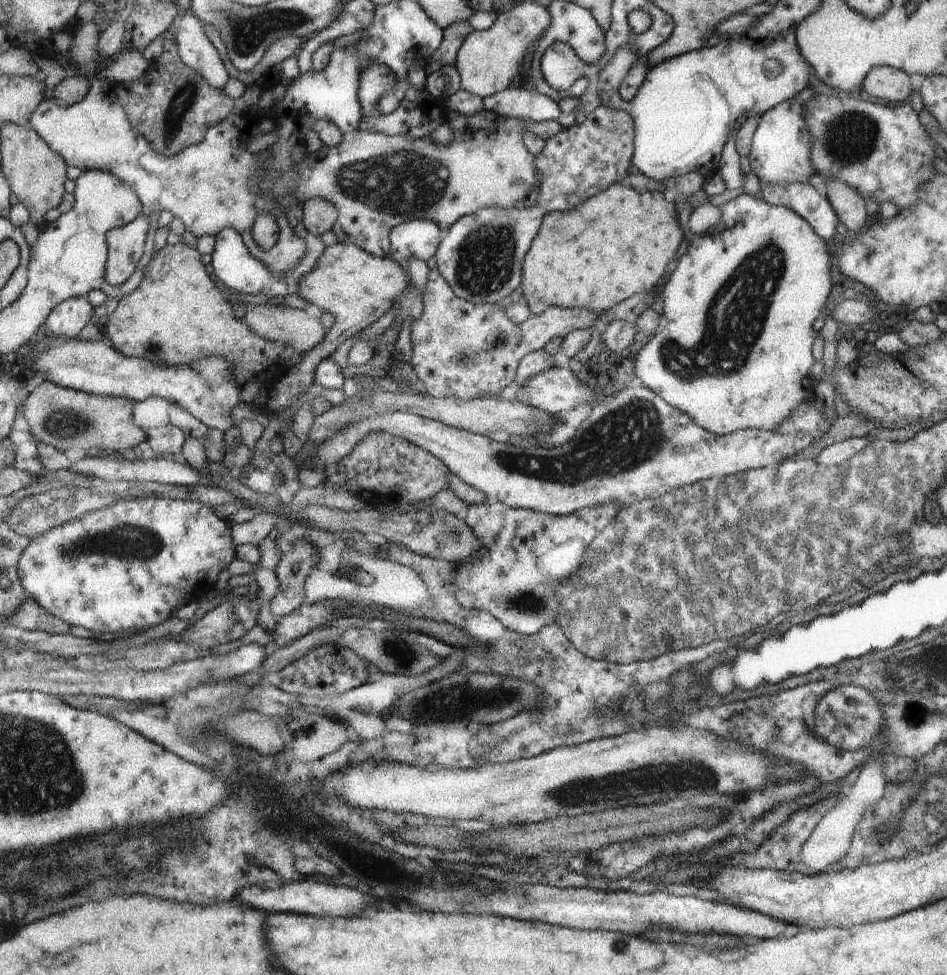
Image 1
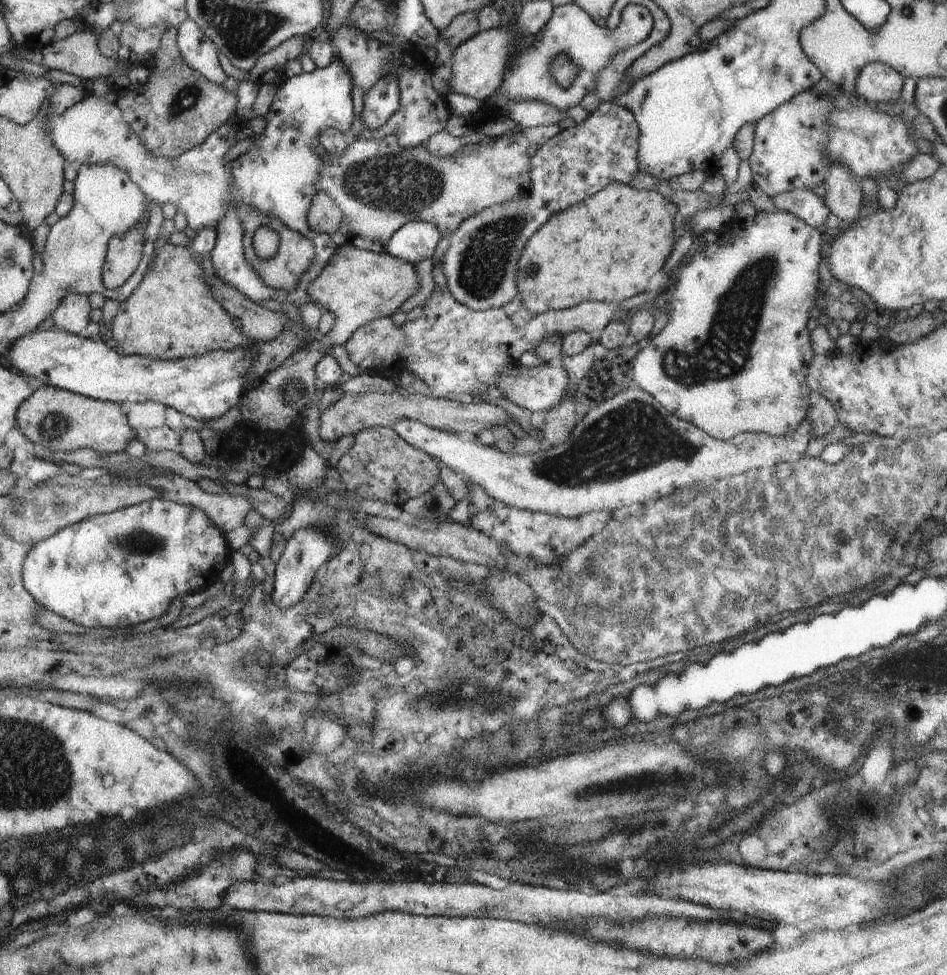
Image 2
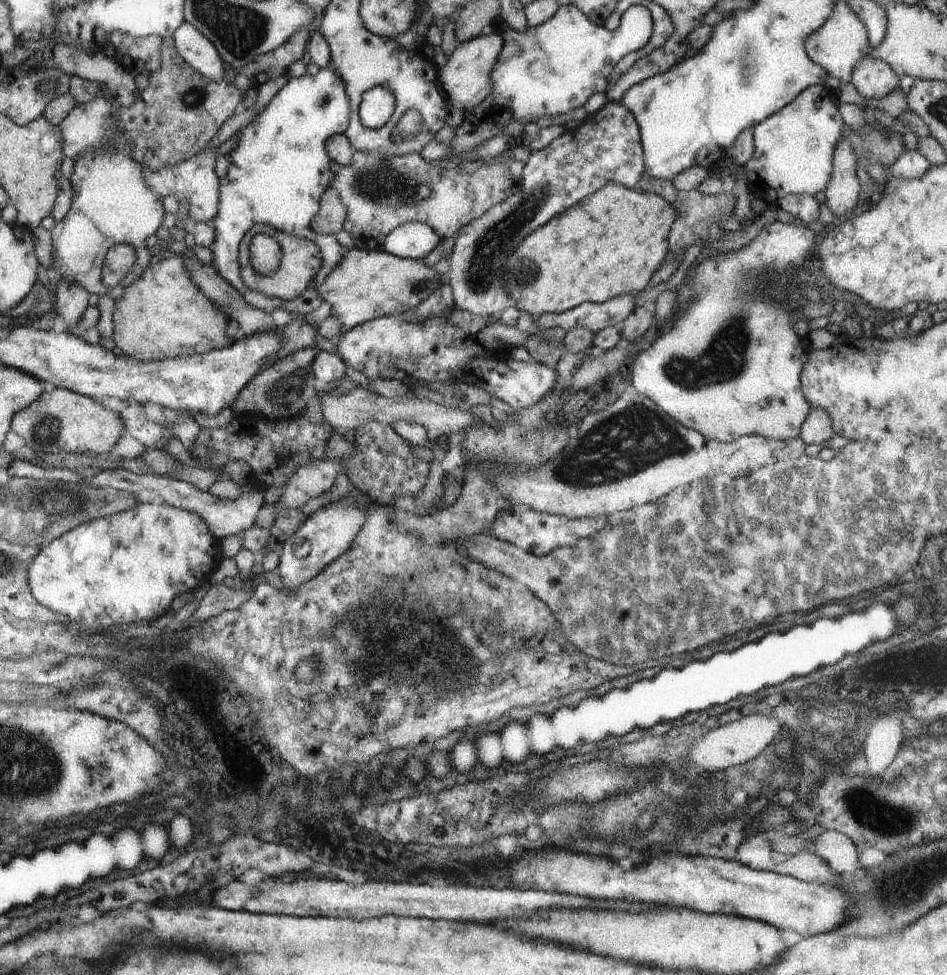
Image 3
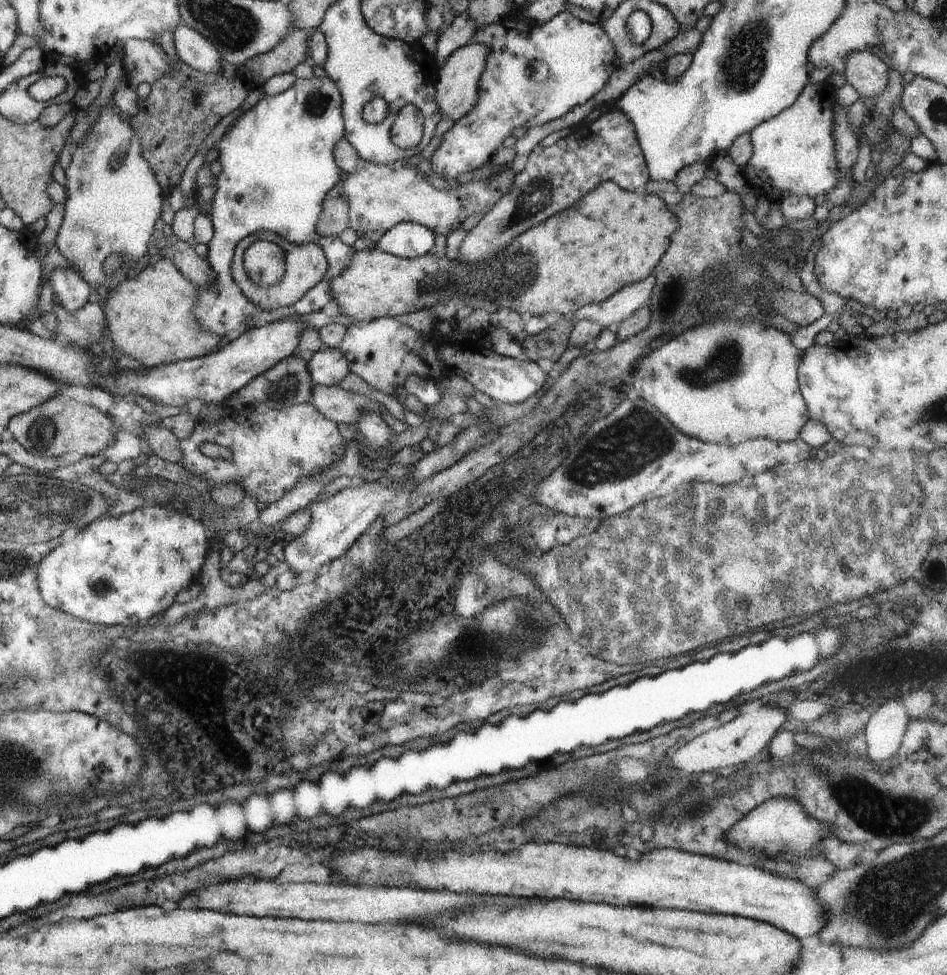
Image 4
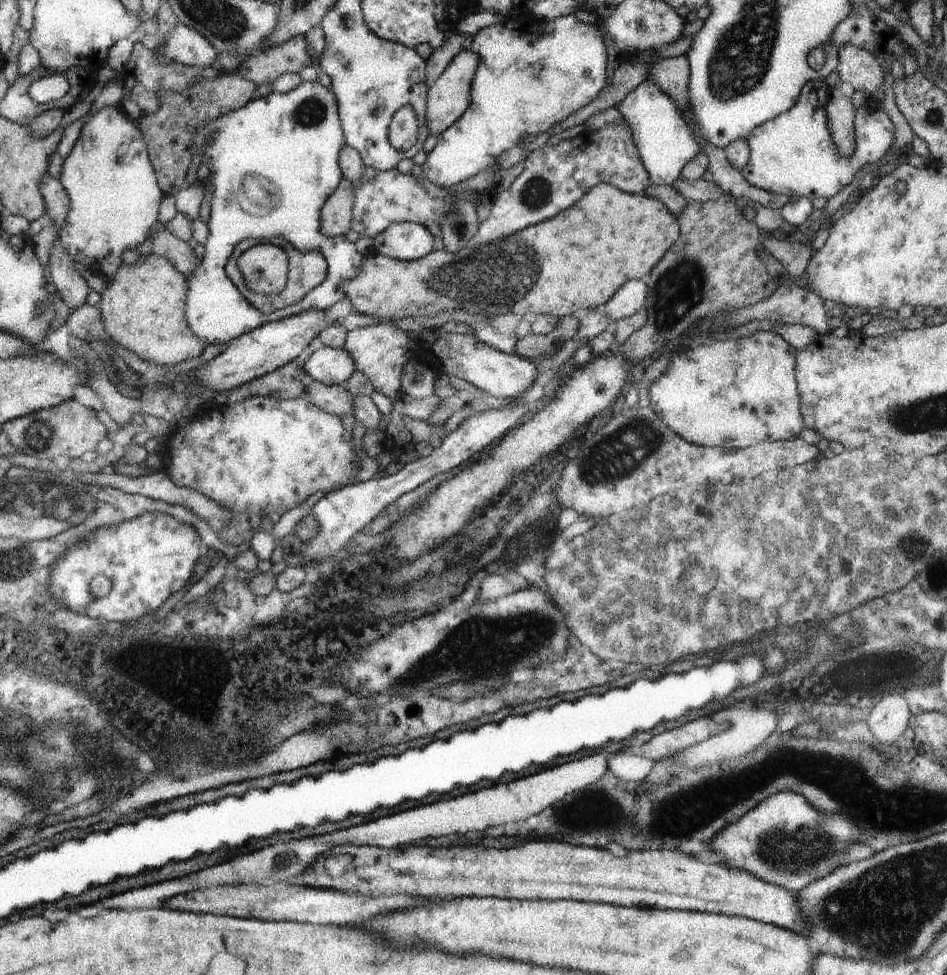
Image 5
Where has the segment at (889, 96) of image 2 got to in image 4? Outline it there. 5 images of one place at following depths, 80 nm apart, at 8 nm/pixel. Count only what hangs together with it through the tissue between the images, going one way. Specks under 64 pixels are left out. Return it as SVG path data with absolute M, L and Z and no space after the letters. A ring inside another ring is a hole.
M854 51L845 60L843 75L848 84L865 97L876 96L886 88L888 71L887 64L874 53Z

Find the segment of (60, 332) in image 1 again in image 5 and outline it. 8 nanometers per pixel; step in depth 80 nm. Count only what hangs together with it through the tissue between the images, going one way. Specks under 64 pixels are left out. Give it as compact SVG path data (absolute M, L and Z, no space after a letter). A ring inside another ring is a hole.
M58 242L54 243L49 256L50 274L56 290L68 307L77 309L86 303L90 292L88 284L74 267L74 260Z

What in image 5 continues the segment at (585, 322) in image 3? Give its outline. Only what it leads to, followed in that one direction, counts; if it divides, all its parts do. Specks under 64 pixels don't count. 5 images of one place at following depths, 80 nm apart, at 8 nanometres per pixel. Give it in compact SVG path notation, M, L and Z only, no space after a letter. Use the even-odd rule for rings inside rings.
M628 280L602 308L612 324L612 322L632 316L642 307L646 307L646 295L645 280Z

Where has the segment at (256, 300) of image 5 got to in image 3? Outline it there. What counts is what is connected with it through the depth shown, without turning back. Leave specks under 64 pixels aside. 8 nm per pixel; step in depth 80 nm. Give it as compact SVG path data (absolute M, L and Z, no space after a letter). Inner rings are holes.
M254 225L252 230L246 232L239 244L239 265L241 281L251 290L263 294L265 297L280 299L281 301L293 301L297 299L313 281L313 278L321 269L322 263L319 258L318 248L308 239L299 239L274 230L271 226ZM256 235L267 235L274 239L282 249L282 258L279 267L271 276L257 273L251 265L249 251L250 243Z

